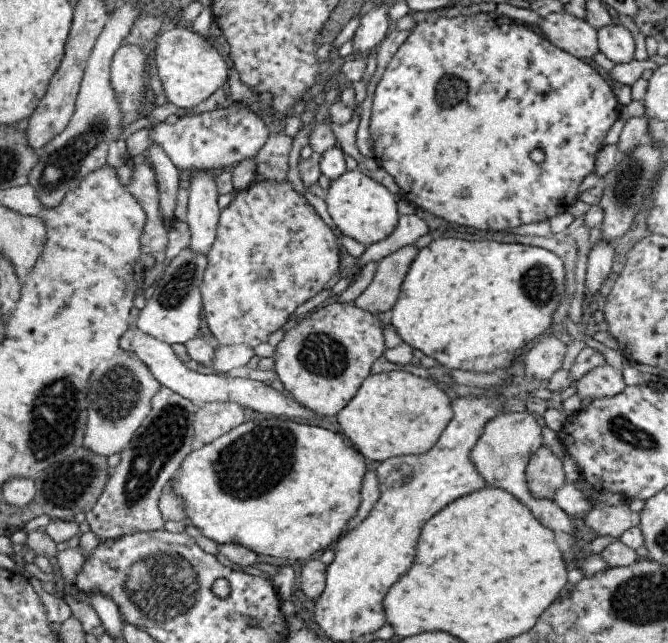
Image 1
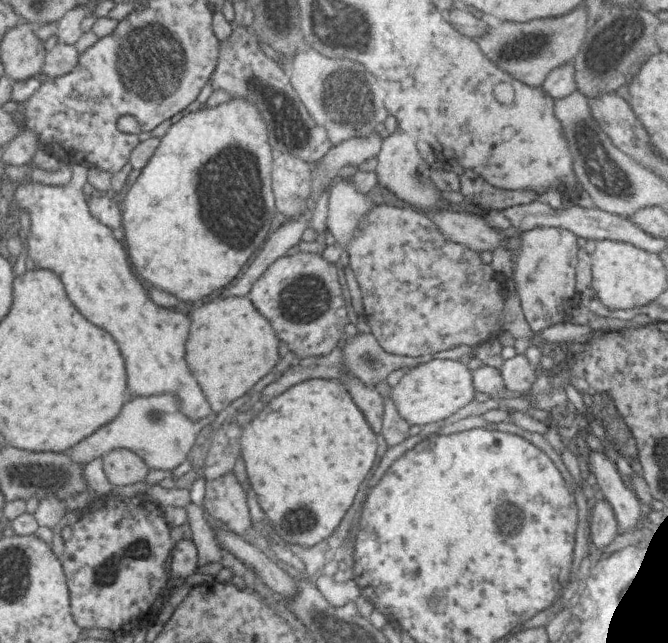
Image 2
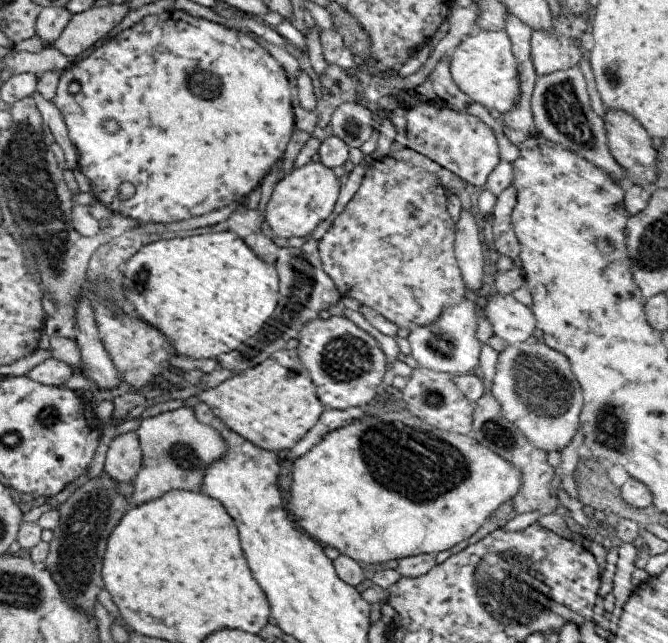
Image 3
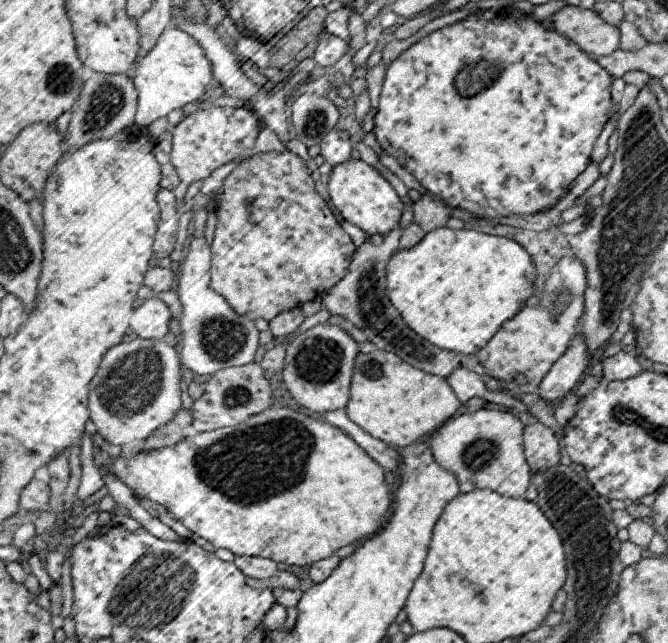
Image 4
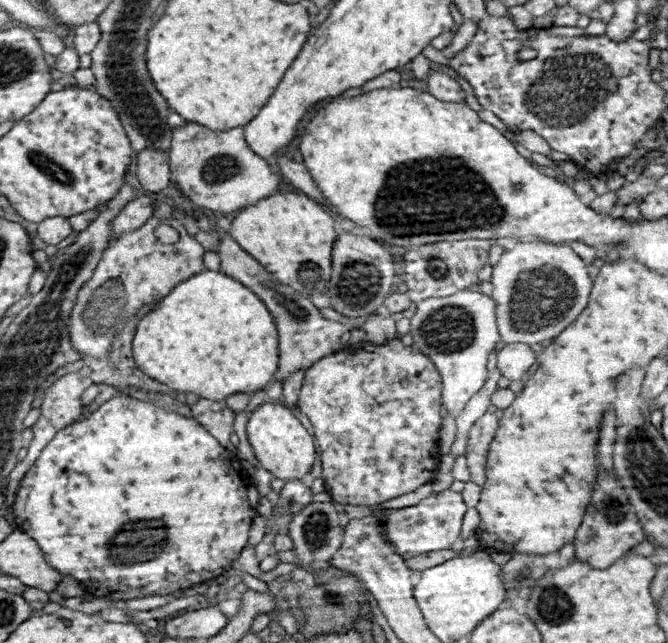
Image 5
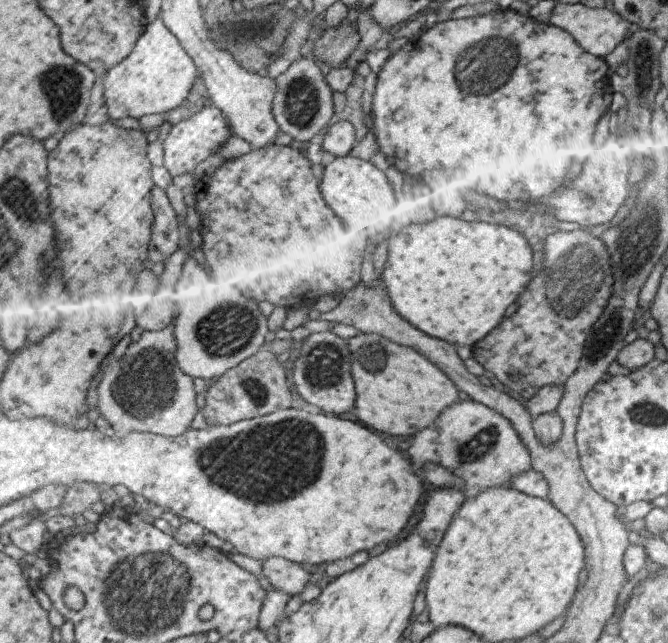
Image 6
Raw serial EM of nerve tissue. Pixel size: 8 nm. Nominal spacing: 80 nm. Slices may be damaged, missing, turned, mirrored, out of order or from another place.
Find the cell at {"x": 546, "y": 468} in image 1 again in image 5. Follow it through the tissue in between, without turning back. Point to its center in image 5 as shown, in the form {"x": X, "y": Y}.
{"x": 152, "y": 167}

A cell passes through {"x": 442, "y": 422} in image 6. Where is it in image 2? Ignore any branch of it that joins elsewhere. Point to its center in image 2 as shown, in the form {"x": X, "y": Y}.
{"x": 154, "y": 428}

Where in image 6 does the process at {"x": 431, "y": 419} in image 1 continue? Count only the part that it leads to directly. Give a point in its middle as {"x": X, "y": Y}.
{"x": 398, "y": 393}

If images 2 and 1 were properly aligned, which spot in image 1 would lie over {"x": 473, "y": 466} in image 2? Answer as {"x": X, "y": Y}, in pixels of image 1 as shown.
{"x": 419, "y": 140}

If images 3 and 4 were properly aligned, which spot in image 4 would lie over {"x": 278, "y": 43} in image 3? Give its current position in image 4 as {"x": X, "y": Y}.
{"x": 389, "y": 43}

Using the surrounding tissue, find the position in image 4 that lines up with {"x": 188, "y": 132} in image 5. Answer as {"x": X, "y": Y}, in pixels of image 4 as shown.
{"x": 512, "y": 481}

